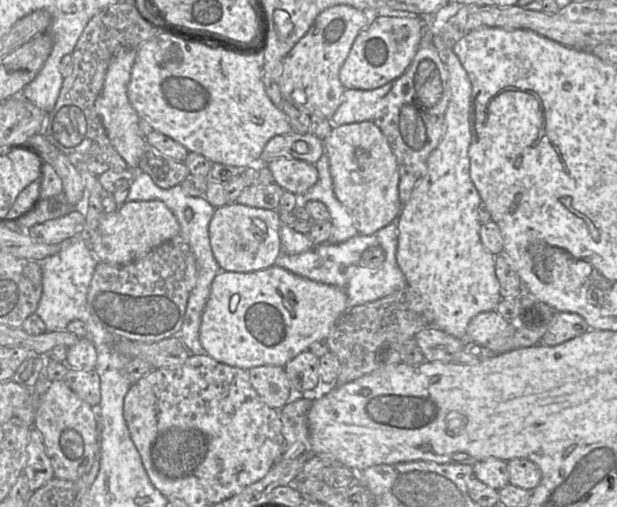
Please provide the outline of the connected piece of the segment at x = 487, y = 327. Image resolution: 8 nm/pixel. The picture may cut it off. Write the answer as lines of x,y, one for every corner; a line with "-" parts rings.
496,310
474,316
467,327
467,341
489,348
496,354
514,350
515,329

